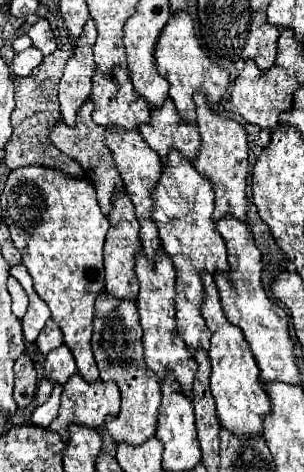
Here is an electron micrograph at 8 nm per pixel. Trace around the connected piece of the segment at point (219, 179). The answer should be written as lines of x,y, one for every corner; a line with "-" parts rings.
196,93
196,113
198,113
198,129
202,137
200,151
194,159
194,167
204,173
216,191
216,201
214,201
214,213
212,219
220,219
226,213
238,217
240,221
246,221
246,209
248,209
248,199
246,199
246,175
248,175
248,135
244,127
228,117
222,117
214,113
206,101
206,93

